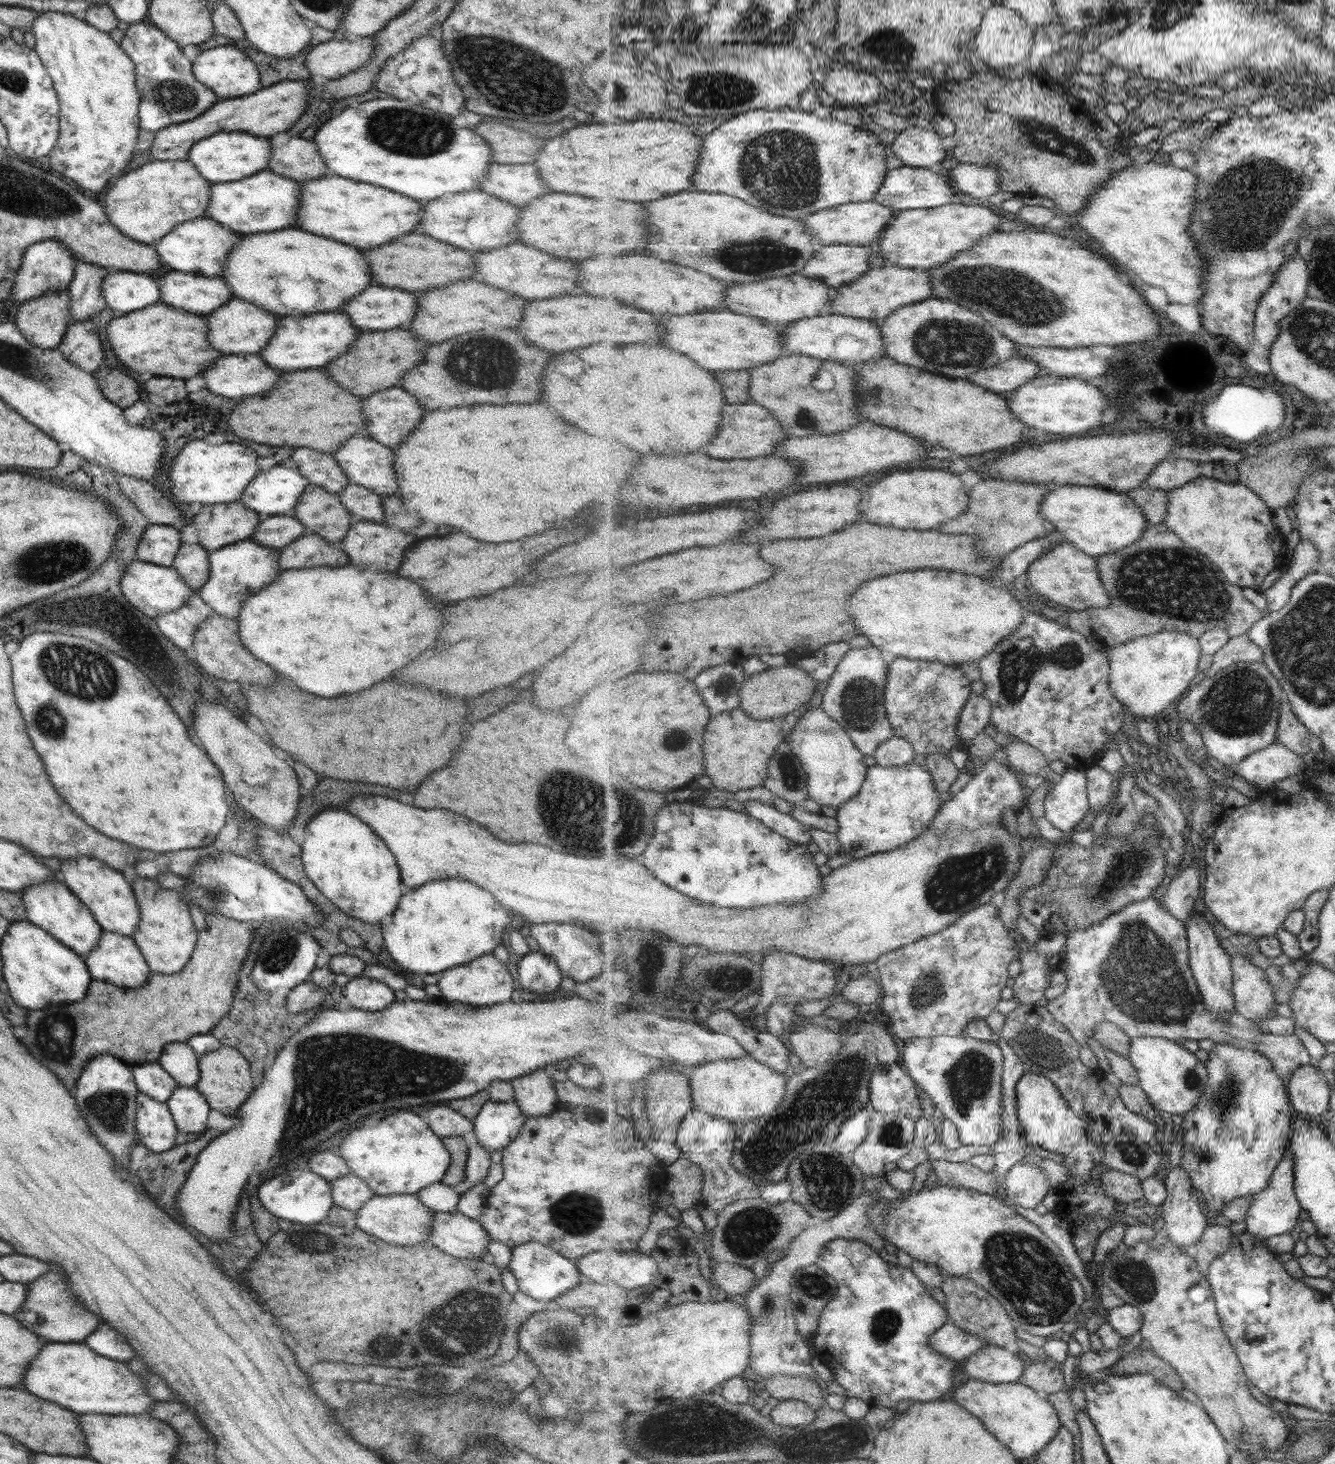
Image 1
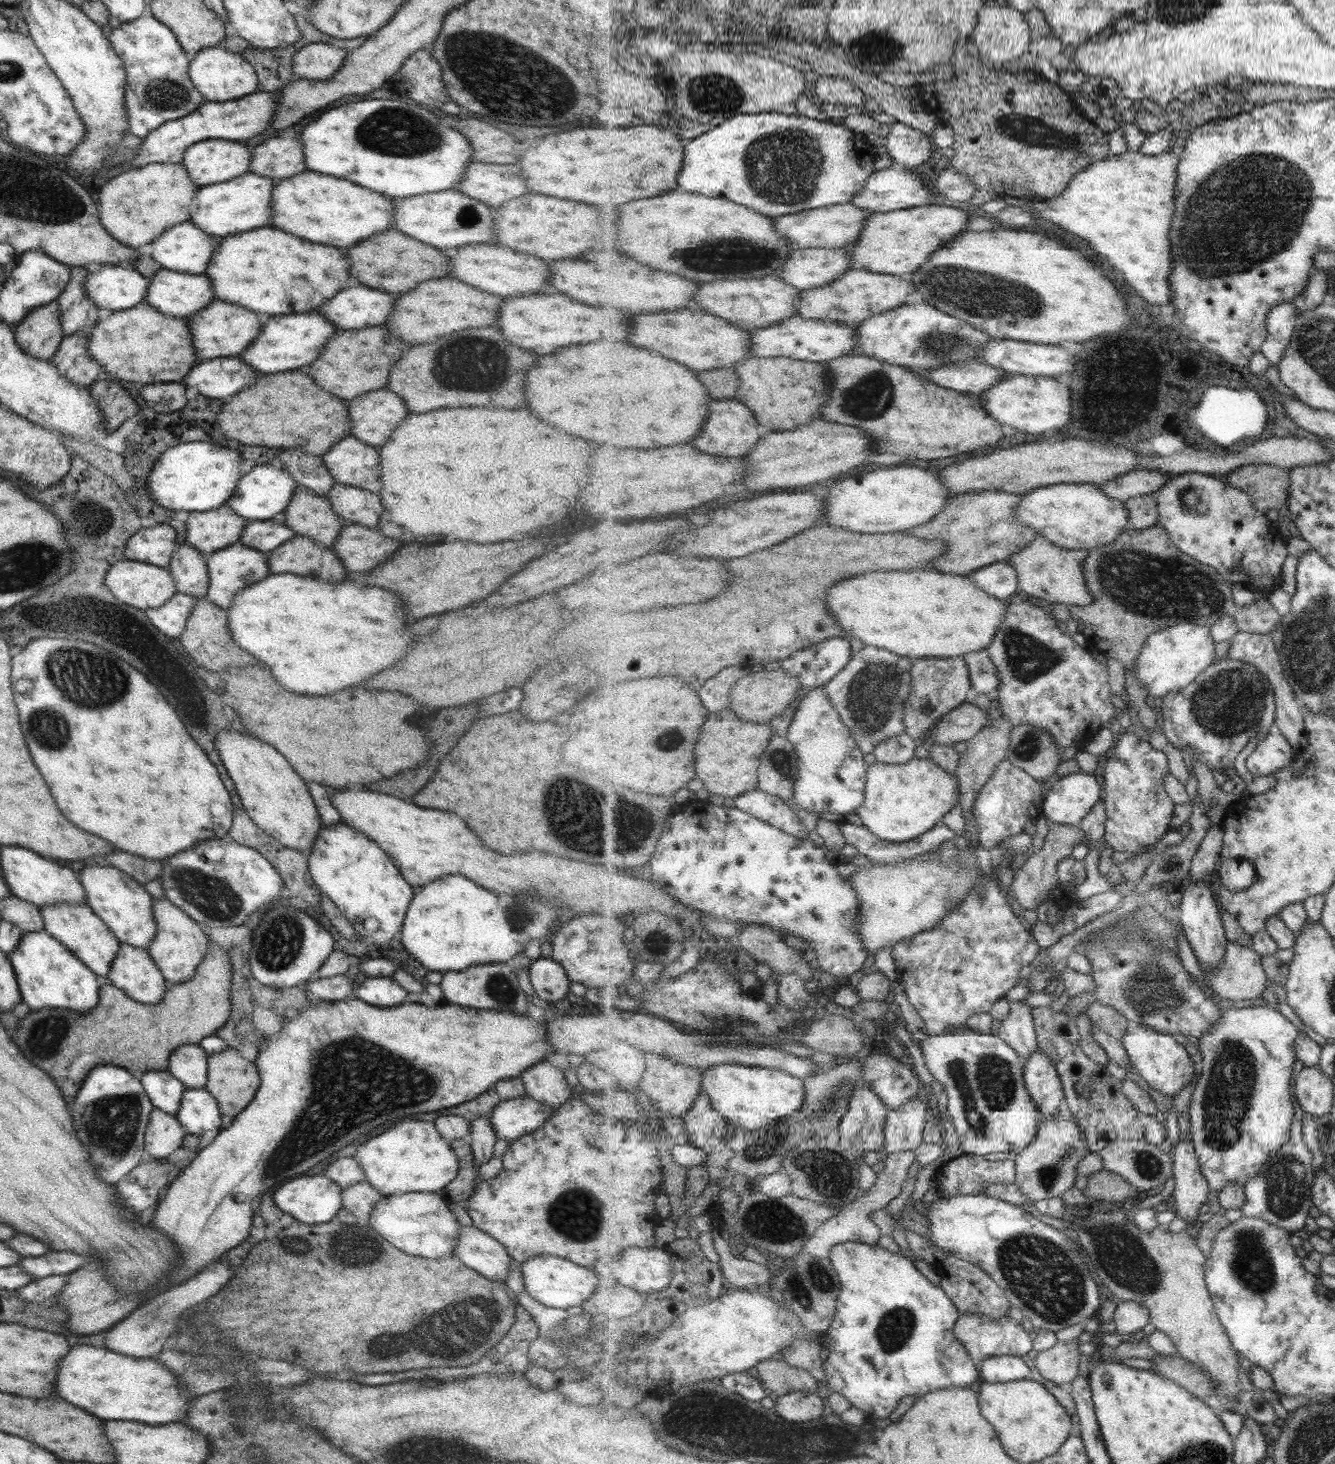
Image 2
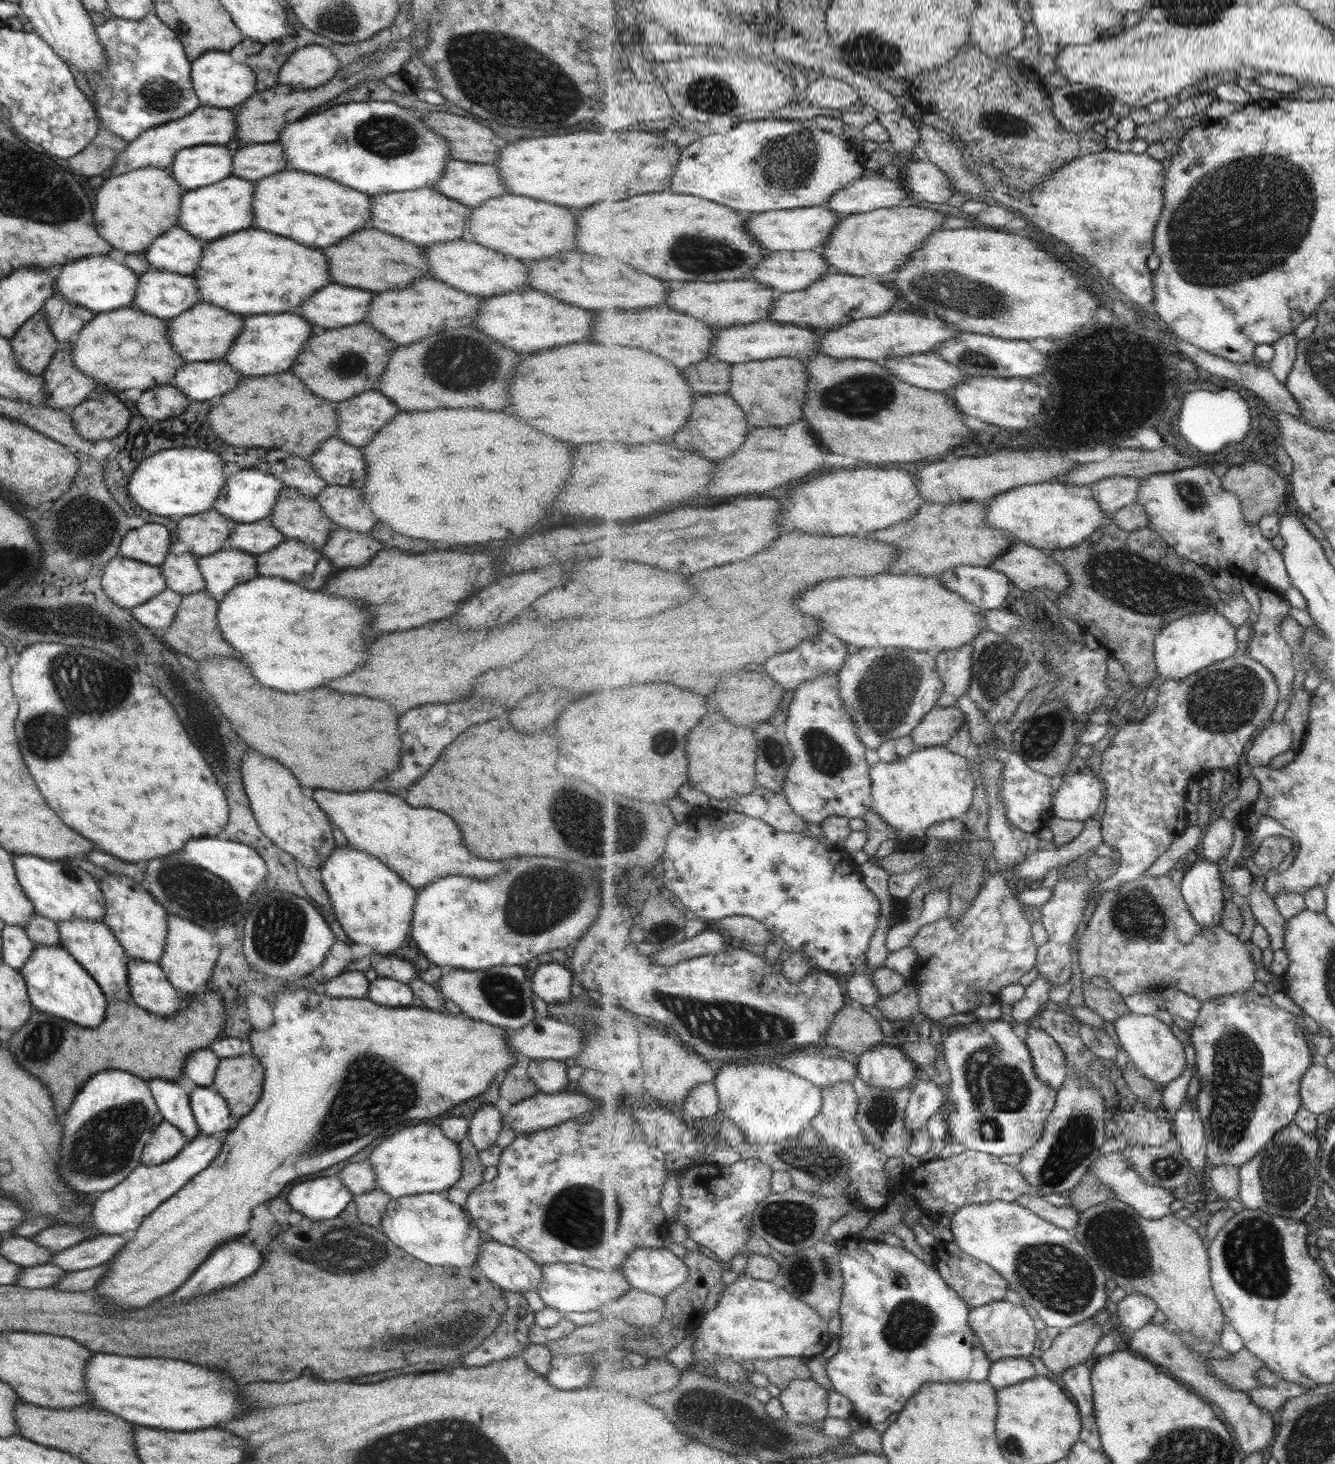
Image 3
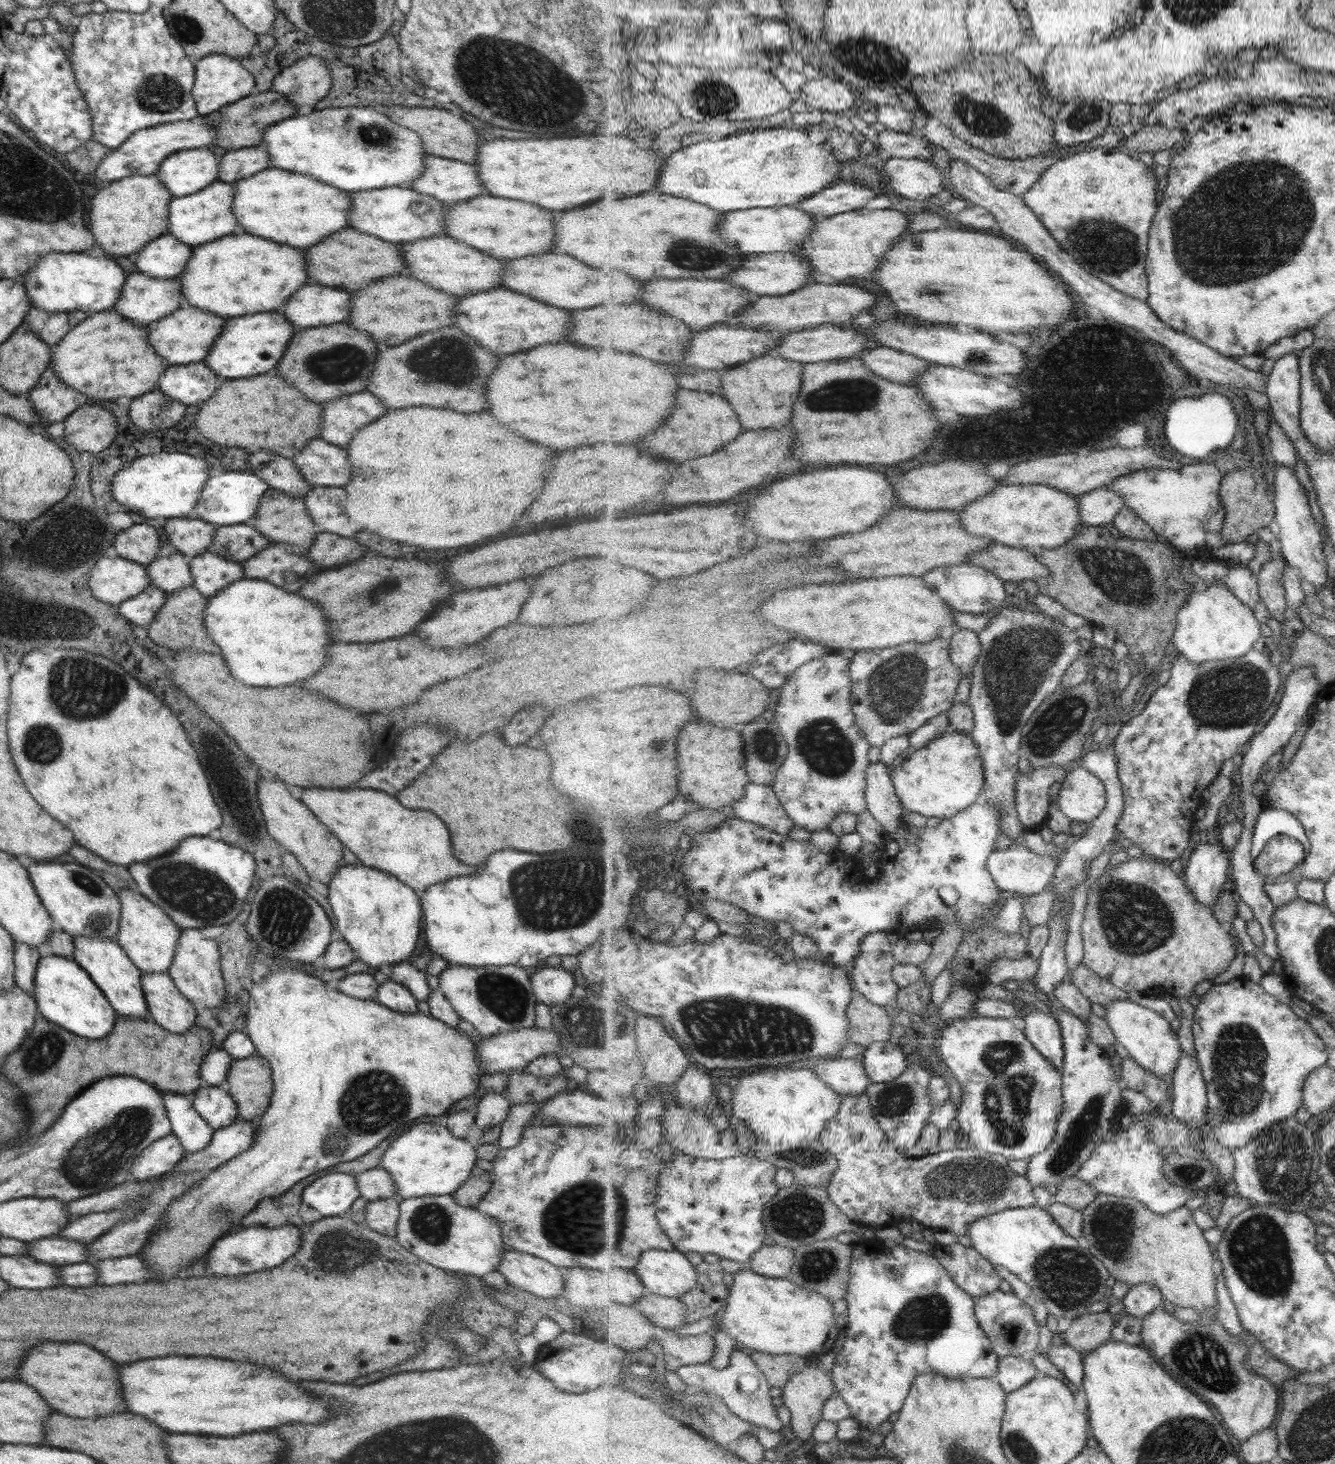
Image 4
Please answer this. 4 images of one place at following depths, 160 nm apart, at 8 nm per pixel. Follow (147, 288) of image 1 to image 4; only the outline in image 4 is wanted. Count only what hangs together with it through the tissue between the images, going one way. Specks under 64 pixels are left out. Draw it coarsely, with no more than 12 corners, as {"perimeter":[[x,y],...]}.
{"perimeter":[[47,252],[19,276],[33,308],[113,308],[126,272],[109,256]]}

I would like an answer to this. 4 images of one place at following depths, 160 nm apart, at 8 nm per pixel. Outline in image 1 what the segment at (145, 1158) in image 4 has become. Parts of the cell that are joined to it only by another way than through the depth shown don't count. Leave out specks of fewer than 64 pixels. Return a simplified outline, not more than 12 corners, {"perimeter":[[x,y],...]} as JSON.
{"perimeter":[[138,1093],[135,1138],[153,1153],[175,1146],[167,1106]]}

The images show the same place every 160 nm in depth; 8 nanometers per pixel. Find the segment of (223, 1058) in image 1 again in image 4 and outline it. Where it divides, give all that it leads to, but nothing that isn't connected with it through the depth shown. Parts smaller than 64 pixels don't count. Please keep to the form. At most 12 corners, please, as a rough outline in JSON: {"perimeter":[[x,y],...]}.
{"perimeter":[[256,1051],[233,1059],[227,1093],[238,1119],[269,1106],[270,1066]]}

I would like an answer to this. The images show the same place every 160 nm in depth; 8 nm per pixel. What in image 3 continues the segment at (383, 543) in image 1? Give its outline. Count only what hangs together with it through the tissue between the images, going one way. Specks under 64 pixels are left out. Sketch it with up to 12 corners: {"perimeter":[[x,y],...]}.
{"perimeter":[[334,528],[321,552],[335,570],[367,566],[383,544]]}

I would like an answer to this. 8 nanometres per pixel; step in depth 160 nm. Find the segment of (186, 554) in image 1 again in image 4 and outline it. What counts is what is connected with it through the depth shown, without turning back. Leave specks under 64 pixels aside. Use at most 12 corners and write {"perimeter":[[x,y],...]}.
{"perimeter":[[172,552],[146,566],[166,594],[192,586],[186,556]]}

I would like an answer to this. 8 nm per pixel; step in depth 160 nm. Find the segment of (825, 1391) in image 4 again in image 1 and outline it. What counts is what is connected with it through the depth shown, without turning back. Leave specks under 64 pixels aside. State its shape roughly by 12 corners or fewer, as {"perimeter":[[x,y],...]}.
{"perimeter":[[781,1400],[769,1415],[781,1426],[805,1426],[818,1411],[802,1400]]}

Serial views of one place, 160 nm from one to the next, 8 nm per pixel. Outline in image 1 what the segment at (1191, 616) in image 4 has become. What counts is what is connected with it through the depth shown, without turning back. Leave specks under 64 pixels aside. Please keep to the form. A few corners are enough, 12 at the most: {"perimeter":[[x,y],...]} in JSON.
{"perimeter":[[1159,632],[1105,648],[1111,691],[1150,720],[1197,676],[1201,642]]}

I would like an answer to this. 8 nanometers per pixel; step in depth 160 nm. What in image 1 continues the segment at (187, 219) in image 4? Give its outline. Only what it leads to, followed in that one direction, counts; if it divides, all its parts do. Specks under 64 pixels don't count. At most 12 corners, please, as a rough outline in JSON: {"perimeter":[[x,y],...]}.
{"perimeter":[[269,169],[211,184],[205,217],[240,236],[295,226],[299,184]]}

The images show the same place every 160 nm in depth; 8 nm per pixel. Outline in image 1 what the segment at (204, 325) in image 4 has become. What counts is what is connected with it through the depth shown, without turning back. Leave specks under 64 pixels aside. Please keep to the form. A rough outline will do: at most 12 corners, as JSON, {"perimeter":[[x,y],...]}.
{"perimeter":[[233,296],[207,322],[223,354],[259,354],[279,316]]}

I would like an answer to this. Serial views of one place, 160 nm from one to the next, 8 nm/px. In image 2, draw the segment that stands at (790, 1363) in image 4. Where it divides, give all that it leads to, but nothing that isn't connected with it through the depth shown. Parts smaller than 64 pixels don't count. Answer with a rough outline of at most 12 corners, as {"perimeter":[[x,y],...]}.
{"perimeter":[[782,1358],[757,1369],[767,1390],[778,1396],[815,1394],[819,1381]]}

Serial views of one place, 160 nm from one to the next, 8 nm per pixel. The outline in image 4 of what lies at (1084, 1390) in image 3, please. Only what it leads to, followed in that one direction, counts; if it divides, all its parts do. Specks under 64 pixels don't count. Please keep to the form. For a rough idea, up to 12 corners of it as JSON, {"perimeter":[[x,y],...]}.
{"perimeter":[[1053,1334],[1047,1355],[1077,1388],[1083,1389],[1085,1354]]}

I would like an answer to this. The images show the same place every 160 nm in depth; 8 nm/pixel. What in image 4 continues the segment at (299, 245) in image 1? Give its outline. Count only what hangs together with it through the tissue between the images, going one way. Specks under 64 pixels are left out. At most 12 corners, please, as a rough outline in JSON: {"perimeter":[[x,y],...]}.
{"perimeter":[[249,234],[191,249],[184,304],[283,312],[303,254]]}

